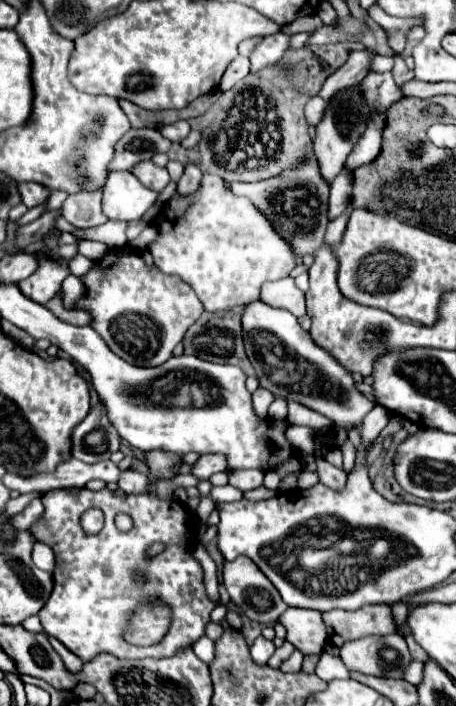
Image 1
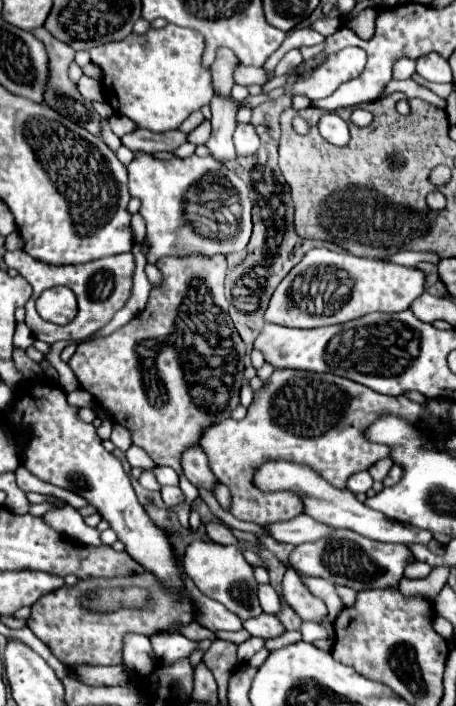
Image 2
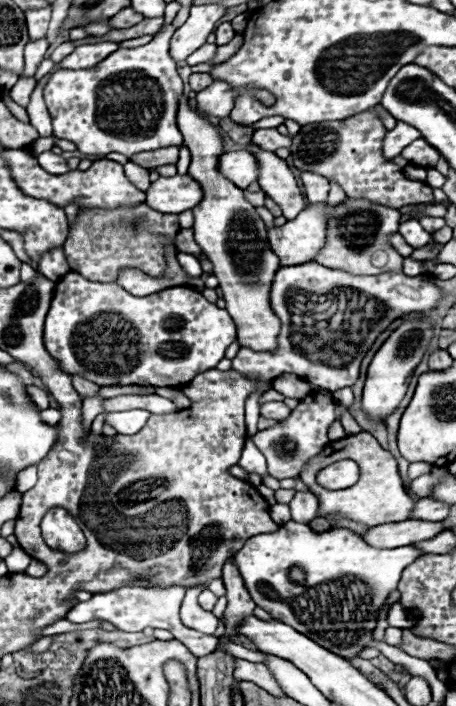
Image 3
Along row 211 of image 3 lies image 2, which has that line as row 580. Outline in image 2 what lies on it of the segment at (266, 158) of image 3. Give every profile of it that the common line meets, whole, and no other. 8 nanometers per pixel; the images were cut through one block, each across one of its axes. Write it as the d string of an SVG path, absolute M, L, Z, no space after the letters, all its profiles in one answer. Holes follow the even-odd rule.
M288 568L282 580L282 600L302 618L320 622L326 616L326 606L316 598L306 584L300 580L300 574L294 568Z

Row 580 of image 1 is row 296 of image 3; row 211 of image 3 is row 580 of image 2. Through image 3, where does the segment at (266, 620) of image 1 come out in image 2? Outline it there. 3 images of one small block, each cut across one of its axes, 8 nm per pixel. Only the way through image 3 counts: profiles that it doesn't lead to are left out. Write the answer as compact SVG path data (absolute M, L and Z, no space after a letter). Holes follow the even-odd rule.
M192 540L186 548L186 554L182 556L182 566L204 596L224 604L240 620L248 620L262 614L258 596L256 596L258 582L254 580L252 566L244 560L242 550L238 546L222 546L216 542Z

